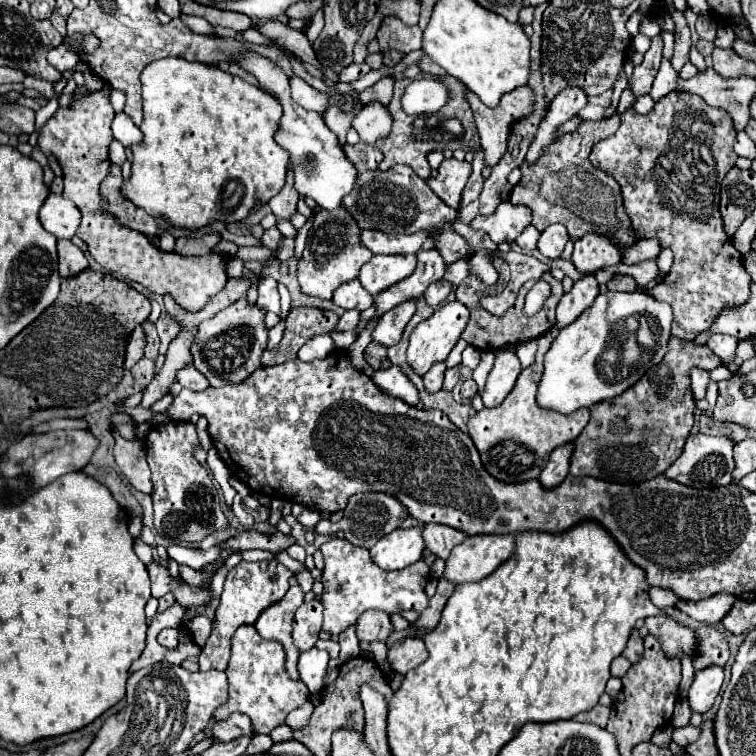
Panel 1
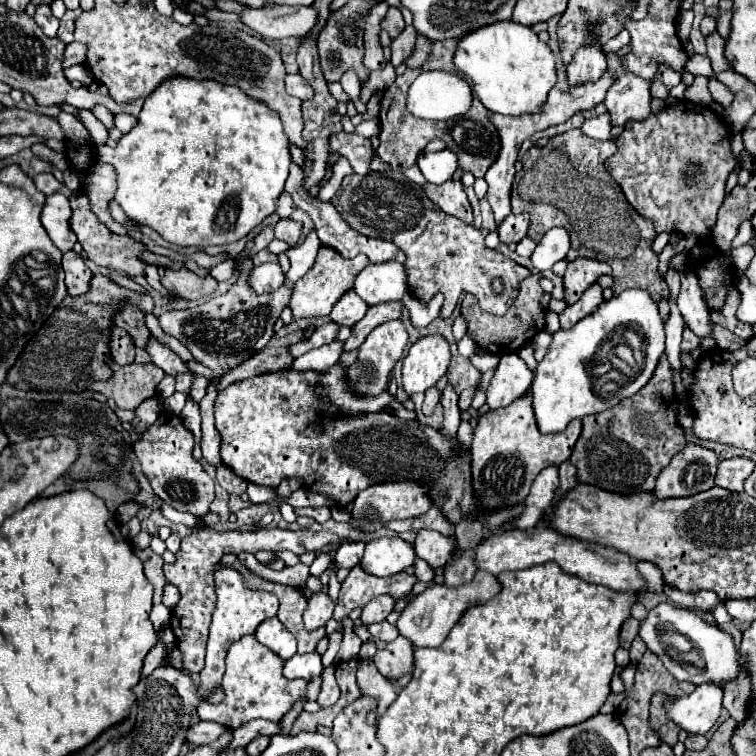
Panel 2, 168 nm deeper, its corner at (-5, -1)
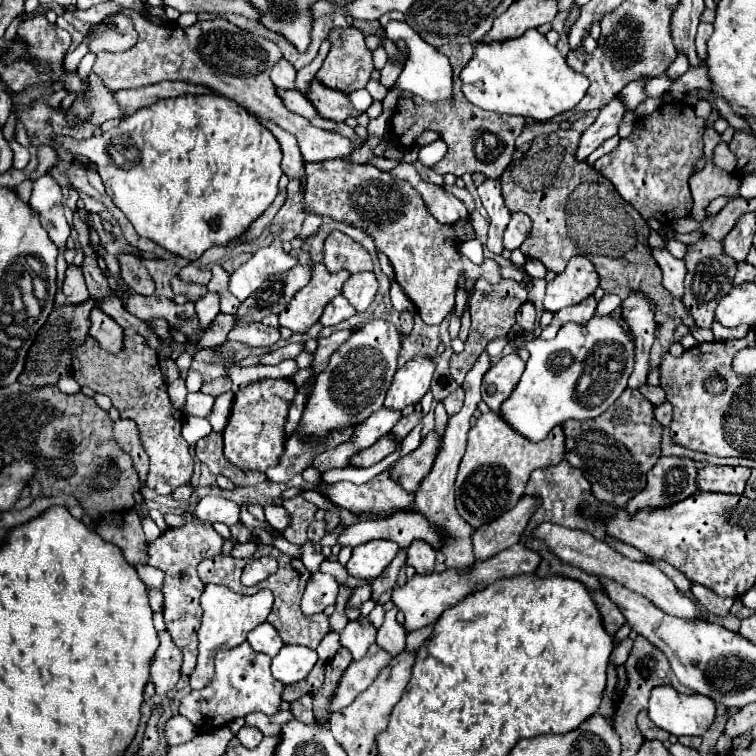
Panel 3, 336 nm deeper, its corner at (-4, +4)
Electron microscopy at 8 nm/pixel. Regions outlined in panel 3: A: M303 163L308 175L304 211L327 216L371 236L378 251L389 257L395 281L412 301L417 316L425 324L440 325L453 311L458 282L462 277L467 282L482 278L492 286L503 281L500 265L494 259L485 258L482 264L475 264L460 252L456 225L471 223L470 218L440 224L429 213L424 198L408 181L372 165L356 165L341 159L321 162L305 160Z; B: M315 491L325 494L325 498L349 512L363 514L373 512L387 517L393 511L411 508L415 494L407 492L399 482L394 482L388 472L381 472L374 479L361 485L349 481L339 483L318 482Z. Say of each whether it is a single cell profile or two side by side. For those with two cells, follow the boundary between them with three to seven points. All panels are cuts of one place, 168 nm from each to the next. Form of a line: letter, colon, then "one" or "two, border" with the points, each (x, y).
A: one
B: one

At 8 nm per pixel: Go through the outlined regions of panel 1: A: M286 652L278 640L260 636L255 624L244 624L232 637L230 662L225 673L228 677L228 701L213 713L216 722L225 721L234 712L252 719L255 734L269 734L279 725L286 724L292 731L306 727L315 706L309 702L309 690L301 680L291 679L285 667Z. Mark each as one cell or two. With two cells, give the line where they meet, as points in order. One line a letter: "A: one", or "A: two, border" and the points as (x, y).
A: two, border (308, 702), (304, 702), (294, 708), (285, 717), (285, 722)

